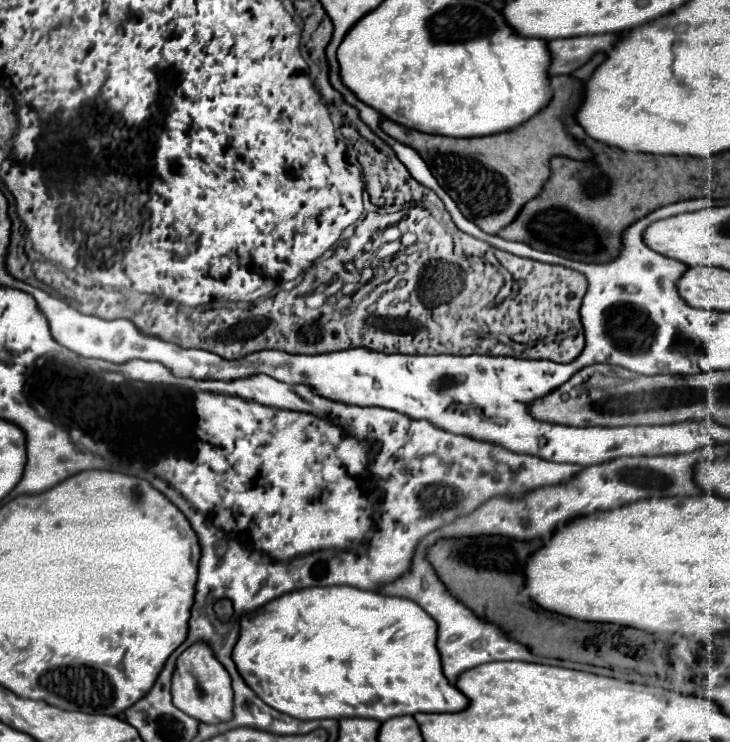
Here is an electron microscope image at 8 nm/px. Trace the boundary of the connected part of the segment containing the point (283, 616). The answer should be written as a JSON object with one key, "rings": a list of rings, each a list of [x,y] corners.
{"rings":[[[312,586],[286,592],[240,620],[240,636],[232,652],[236,668],[244,682],[272,708],[300,718],[352,718],[360,716],[384,722],[400,714],[416,712],[460,712],[468,698],[440,672],[440,654],[436,652],[436,622],[412,600],[384,596],[372,590],[352,586]]]}

